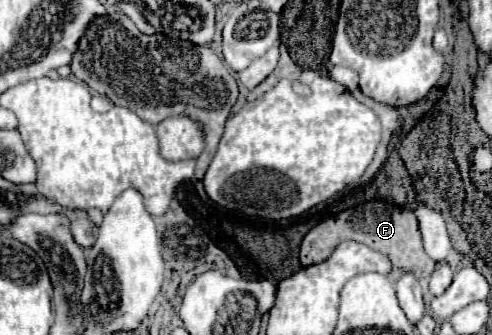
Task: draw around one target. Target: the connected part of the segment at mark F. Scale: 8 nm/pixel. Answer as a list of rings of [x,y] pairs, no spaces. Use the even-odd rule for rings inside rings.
[[[384,201],[362,203],[354,209],[346,209],[346,211],[338,213],[336,217],[330,217],[326,221],[318,223],[314,229],[308,231],[308,235],[304,237],[304,241],[300,245],[300,263],[304,267],[322,263],[324,259],[328,259],[328,255],[332,255],[332,251],[342,241],[348,241],[348,239],[364,243],[364,245],[372,247],[374,251],[390,255],[394,267],[398,267],[400,271],[410,271],[410,273],[414,273],[414,277],[430,277],[436,267],[436,263],[424,253],[416,215],[410,211],[406,213],[402,209],[386,205]]]

